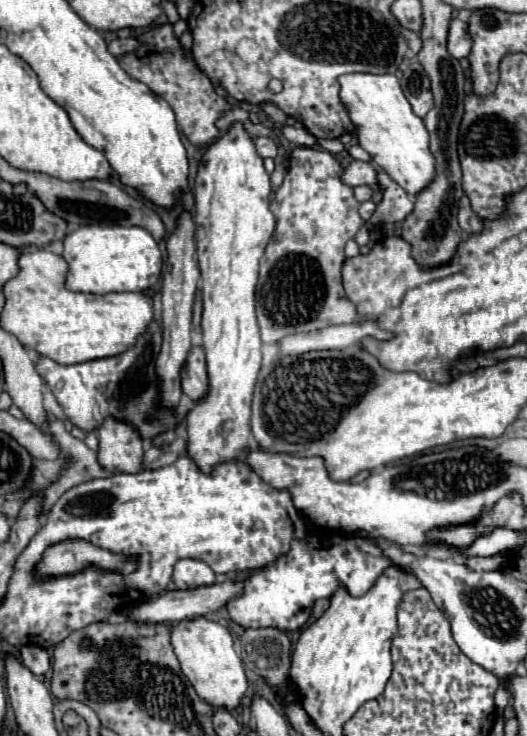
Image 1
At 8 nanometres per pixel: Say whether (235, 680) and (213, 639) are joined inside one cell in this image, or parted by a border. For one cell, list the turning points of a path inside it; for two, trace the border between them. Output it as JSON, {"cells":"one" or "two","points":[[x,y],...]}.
{"cells":"one","points":[[236,672]]}

